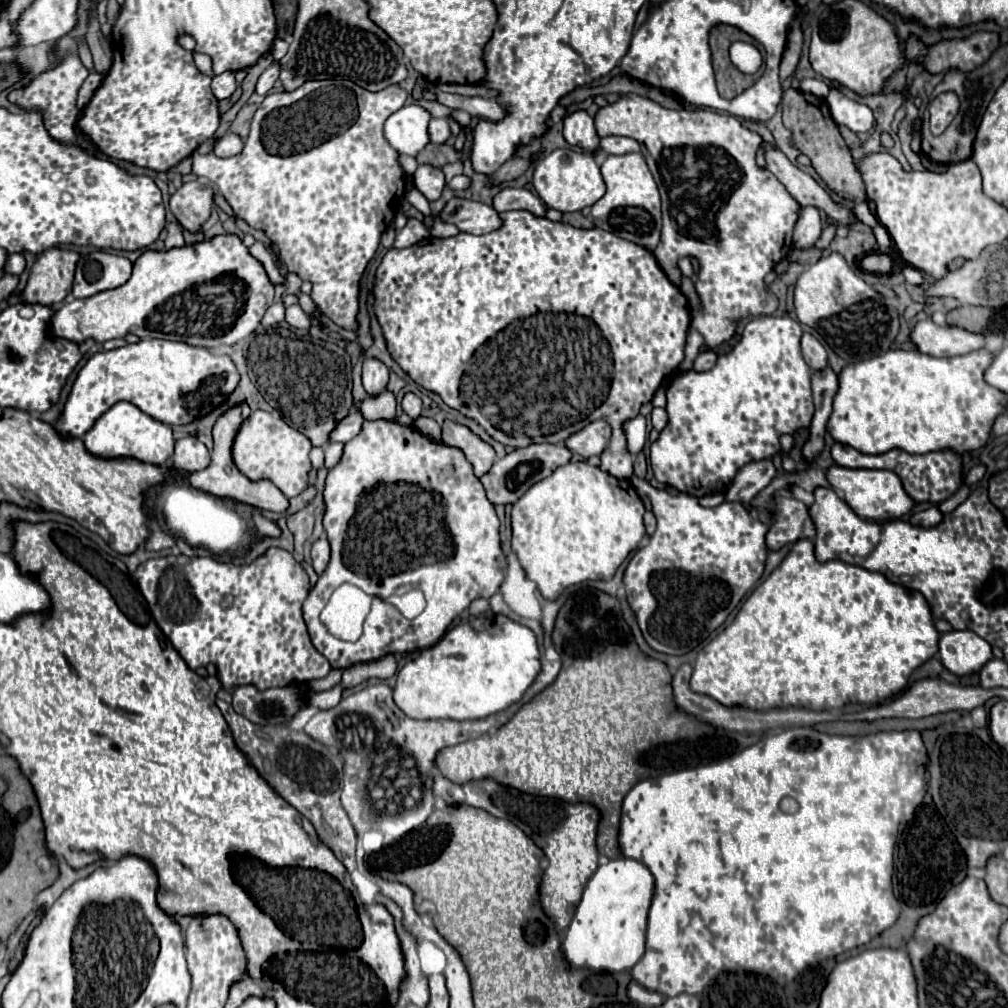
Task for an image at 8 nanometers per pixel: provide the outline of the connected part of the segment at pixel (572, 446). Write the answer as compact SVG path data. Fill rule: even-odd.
M595 420L587 424L583 430L571 434L565 440L565 446L573 454L589 458L589 456L599 456L607 448L609 438L611 438L611 426L607 424L607 420Z

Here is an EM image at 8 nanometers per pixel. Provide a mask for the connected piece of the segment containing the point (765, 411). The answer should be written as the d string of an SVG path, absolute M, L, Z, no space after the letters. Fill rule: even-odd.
M759 316L759 318L753 318L743 334L741 334L741 340L737 342L737 346L729 352L729 354L723 354L719 356L717 364L707 370L707 372L695 372L695 370L687 370L687 372L681 372L677 374L669 386L667 386L667 414L669 414L669 422L667 426L659 432L659 438L651 444L651 454L649 454L649 460L651 460L651 470L655 474L655 478L671 488L677 488L679 492L685 492L685 494L691 494L695 498L701 498L701 496L709 496L709 494L725 494L727 488L733 484L733 478L735 474L749 462L753 460L763 460L763 458L773 458L775 454L779 454L781 446L779 446L779 436L781 434L793 434L796 430L801 428L808 428L811 422L811 414L813 414L813 398L811 398L811 368L807 366L807 362L803 362L803 356L799 354L799 338L801 338L803 330L799 326L797 320L789 318L789 316Z

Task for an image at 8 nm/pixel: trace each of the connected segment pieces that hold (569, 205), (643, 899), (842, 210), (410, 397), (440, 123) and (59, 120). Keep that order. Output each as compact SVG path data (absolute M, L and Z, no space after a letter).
M555 150L541 158L533 172L533 186L545 206L557 208L561 212L575 212L583 210L585 206L593 206L605 194L605 182L595 158L577 150Z
M617 858L601 864L589 878L575 916L561 942L565 960L575 968L623 972L631 970L645 952L647 912L653 898L651 872L637 860Z
M761 142L761 148L765 150L767 170L777 176L777 180L787 188L787 192L801 206L815 206L819 210L823 208L831 218L835 218L835 220L839 220L843 224L849 222L849 220L855 220L853 214L849 212L849 208L839 206L837 202L833 202L829 198L829 194L809 174L795 168L779 148L775 148L769 142Z
M407 392L401 400L401 408L411 416L411 418L417 418L421 414L421 398L413 392Z
M432 118L429 122L428 132L430 142L443 144L451 136L451 130L446 118Z
M69 52L57 62L55 68L41 72L25 88L17 88L17 90L9 92L7 100L11 104L17 104L23 110L37 110L43 116L43 126L53 140L63 142L63 144L79 144L77 136L75 136L75 128L73 128L77 114L79 114L77 92L87 76L89 76L89 70L81 64L79 56Z

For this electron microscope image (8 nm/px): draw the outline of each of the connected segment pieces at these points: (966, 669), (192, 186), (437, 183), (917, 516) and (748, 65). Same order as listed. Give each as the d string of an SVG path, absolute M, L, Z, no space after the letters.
M951 630L941 634L939 658L947 670L957 676L979 672L983 662L993 658L987 640L977 636L973 630Z
M191 180L191 182L185 182L171 196L169 206L173 216L183 228L197 232L211 214L213 196L215 196L215 188L211 184L203 180Z
M421 164L415 174L413 174L413 182L415 182L415 188L419 192L423 192L423 196L433 202L441 196L443 188L445 188L445 176L443 176L443 170L441 168L435 168L435 166L429 166L429 164Z
M931 506L931 508L927 508L927 510L921 510L921 512L915 512L913 516L911 516L911 524L921 524L921 526L925 526L925 528L931 528L931 526L937 526L939 522L941 522L941 518L943 518L943 514L939 512L939 508L937 506Z
M733 42L731 45L731 62L743 74L755 74L761 66L761 53L750 43Z

